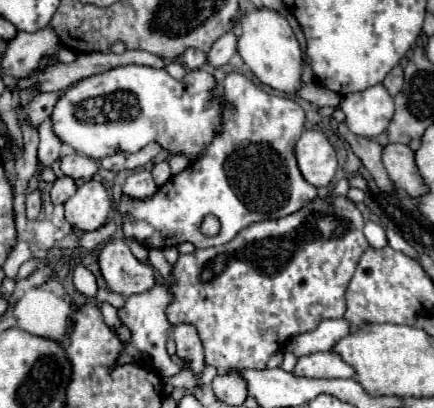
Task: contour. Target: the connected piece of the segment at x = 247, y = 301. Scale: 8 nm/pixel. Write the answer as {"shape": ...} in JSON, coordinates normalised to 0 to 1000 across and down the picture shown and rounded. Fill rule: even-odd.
{"shape":[[[751,478],[654,537],[581,547],[521,600],[415,625],[396,650],[396,684],[373,679],[364,664],[355,669],[359,699],[382,703],[401,728],[382,752],[387,787],[396,797],[447,797],[470,846],[475,890],[493,895],[507,914],[613,904],[622,870],[645,860],[668,826],[724,811],[747,782],[793,777],[793,713],[820,664],[829,625],[853,605],[834,561],[834,527],[806,488]]]}

